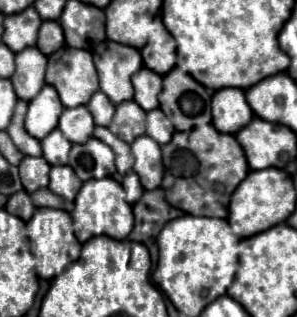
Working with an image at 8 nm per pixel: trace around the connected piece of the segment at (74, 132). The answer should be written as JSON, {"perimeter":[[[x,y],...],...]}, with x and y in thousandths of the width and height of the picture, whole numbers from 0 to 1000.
{"perimeter":[[[286,331],[253,344],[212,344],[199,369],[199,407],[239,451],[279,451],[313,432],[313,369]]]}

